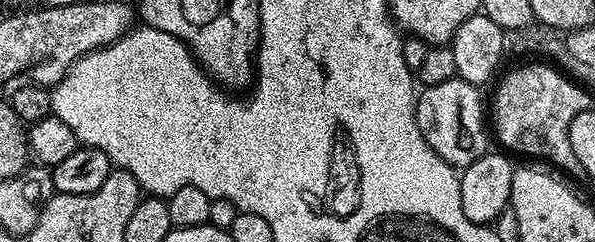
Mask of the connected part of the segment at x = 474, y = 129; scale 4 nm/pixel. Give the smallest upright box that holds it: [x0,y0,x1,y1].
[414,75,488,167]

